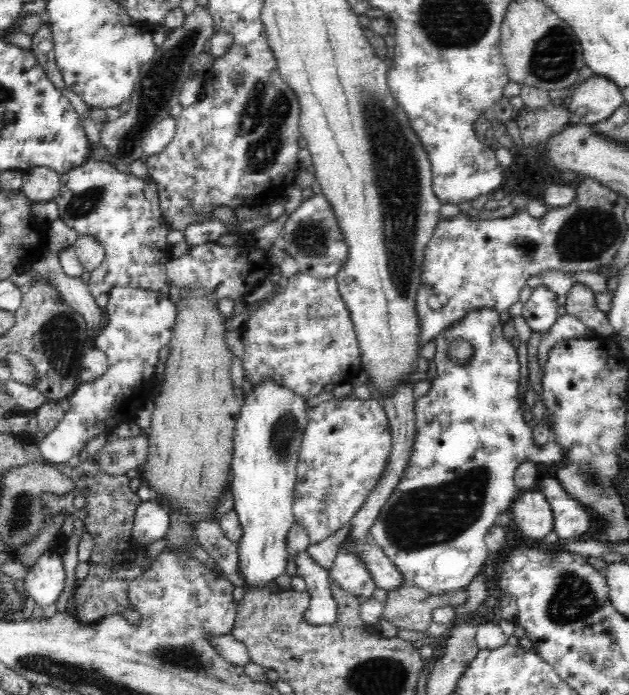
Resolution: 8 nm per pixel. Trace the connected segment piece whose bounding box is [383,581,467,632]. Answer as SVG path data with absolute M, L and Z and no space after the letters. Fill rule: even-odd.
M403 581L398 588L386 590L383 619L392 622L398 629L424 632L430 626L434 608L460 606L464 604L466 594L466 589L460 588L460 591L433 595Z

